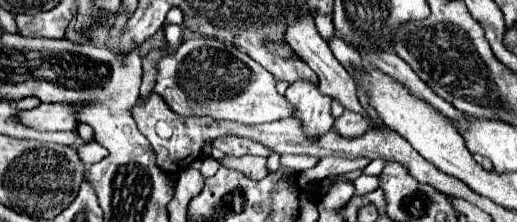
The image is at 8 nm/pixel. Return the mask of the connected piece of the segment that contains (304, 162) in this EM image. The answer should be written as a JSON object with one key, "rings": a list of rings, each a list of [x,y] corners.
{"rings":[[[280,155],[280,169],[282,171],[306,171],[318,163],[316,157],[310,155]]]}

